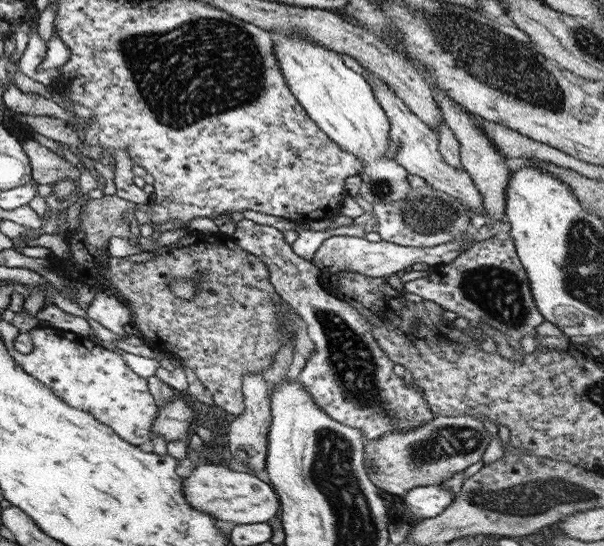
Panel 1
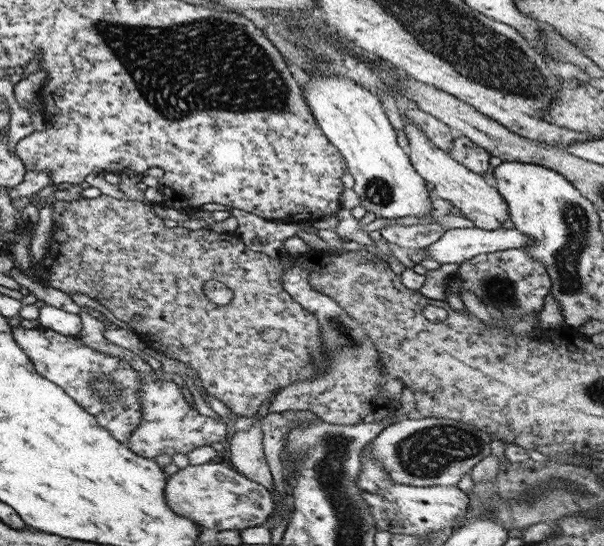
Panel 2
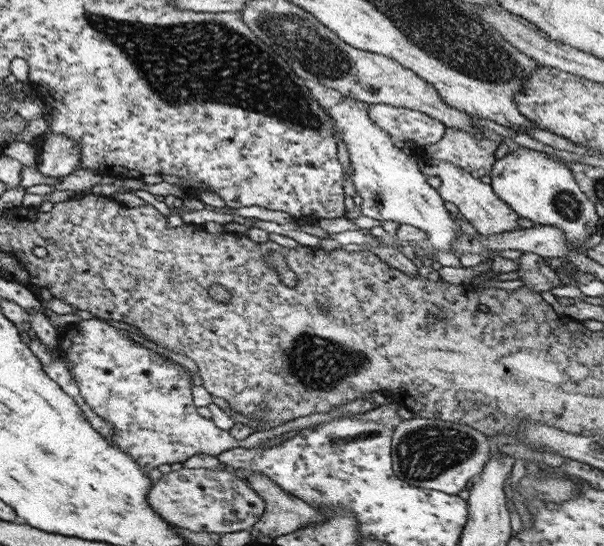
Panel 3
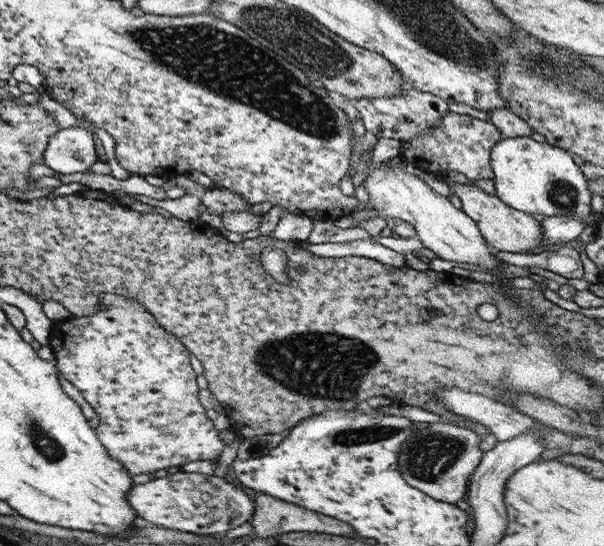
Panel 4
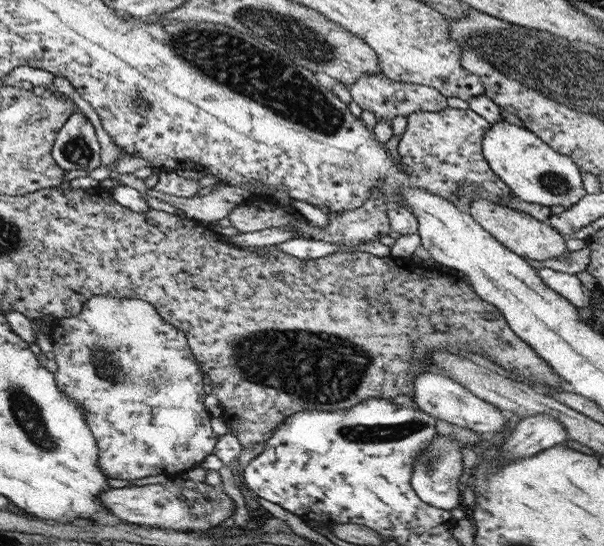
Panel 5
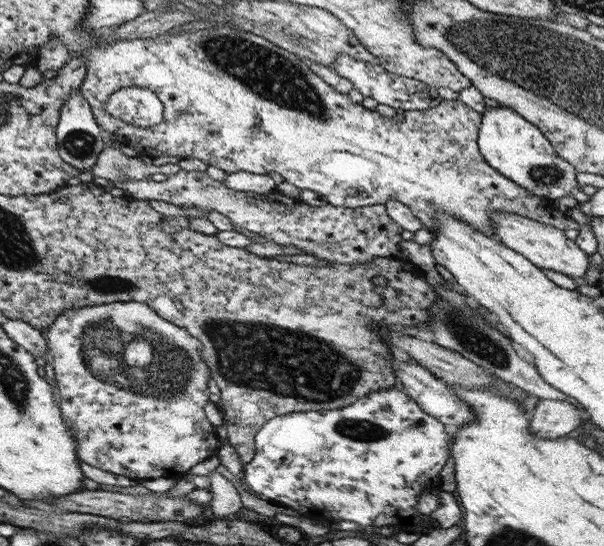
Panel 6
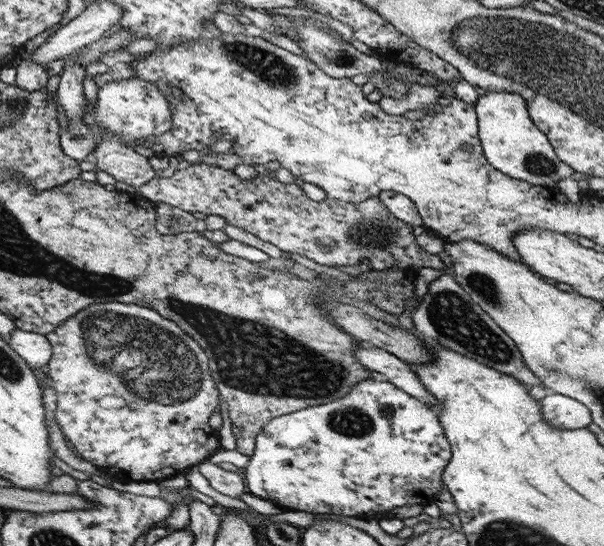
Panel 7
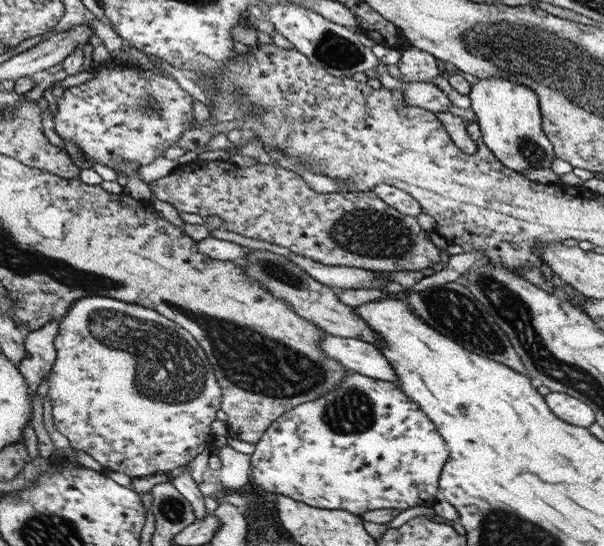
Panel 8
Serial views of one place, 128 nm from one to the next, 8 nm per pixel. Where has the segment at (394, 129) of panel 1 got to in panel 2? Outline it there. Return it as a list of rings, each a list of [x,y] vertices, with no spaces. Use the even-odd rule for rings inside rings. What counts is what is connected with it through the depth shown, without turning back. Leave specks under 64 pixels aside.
[[[409,121],[403,123],[403,133],[408,142],[405,148],[408,159],[424,182],[433,184],[432,195],[450,202],[460,215],[473,222],[475,228],[497,230],[501,223],[507,220],[508,210],[506,202],[496,188],[487,185],[481,175],[471,172],[453,160],[445,151],[431,144],[425,133],[419,131],[415,125],[411,125]]]

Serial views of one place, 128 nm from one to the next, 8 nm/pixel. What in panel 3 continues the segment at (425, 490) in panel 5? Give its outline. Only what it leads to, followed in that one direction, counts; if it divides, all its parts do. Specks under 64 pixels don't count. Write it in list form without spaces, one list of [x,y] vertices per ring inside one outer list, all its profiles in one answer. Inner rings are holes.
[[[413,417],[394,427],[390,444],[392,472],[410,487],[457,495],[481,473],[491,456],[490,445],[487,436],[470,426]]]

